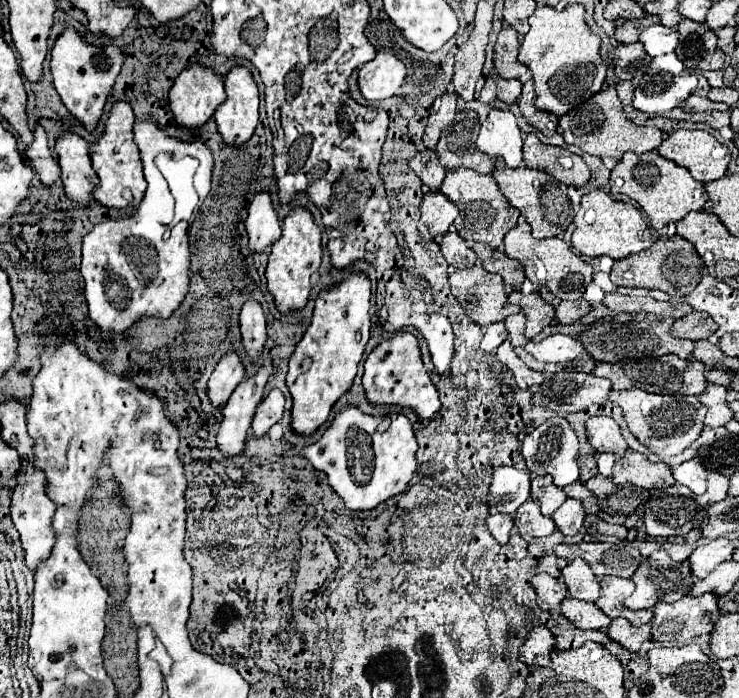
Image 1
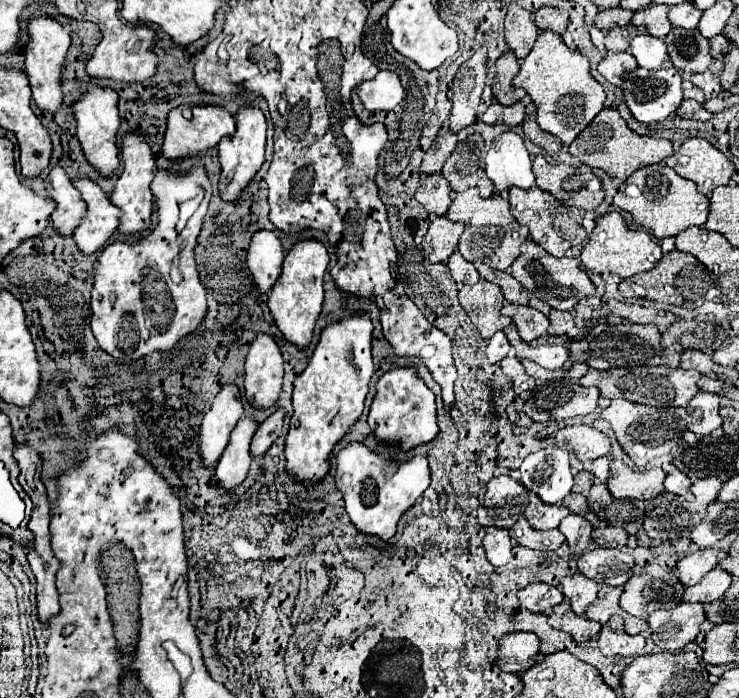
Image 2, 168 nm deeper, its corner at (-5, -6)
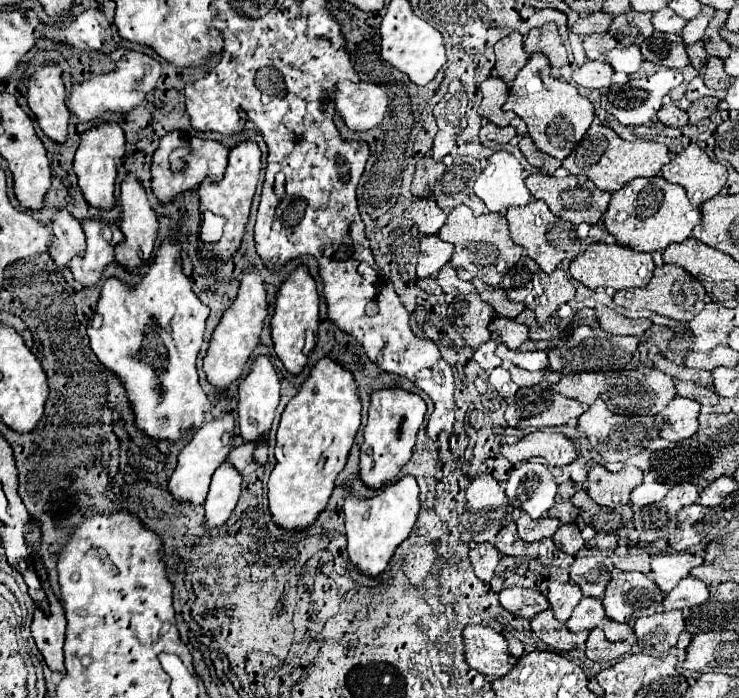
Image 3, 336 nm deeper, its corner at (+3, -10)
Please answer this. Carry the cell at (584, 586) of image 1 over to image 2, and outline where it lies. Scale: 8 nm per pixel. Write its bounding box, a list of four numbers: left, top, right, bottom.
[560,573,598,615]

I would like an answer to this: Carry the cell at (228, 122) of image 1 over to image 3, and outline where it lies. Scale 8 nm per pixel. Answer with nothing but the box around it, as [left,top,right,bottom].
[198,139,260,259]

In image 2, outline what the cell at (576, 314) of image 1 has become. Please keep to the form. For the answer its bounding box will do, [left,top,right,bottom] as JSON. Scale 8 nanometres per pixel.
[548,311,574,335]

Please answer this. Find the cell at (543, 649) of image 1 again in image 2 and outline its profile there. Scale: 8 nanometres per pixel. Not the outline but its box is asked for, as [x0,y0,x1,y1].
[498,633,540,673]

